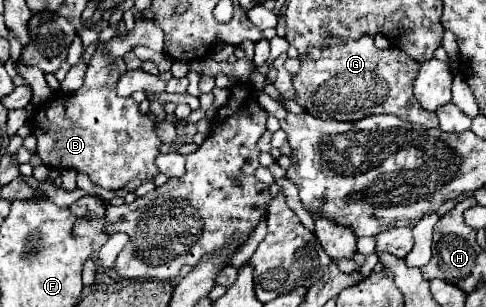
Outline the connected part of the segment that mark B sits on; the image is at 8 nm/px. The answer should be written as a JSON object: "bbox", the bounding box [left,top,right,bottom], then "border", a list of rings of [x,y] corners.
{"bbox":[34,46,160,190],"border":[[[100,46],[92,56],[84,84],[78,92],[72,94],[72,98],[70,94],[68,100],[52,98],[46,108],[40,108],[40,126],[34,126],[34,134],[38,138],[38,154],[48,168],[76,168],[86,172],[94,184],[110,186],[110,190],[116,190],[116,186],[124,186],[130,180],[154,180],[158,174],[156,156],[160,138],[156,136],[156,126],[152,124],[150,116],[142,116],[138,112],[138,104],[132,98],[120,98],[116,94],[116,82],[126,72],[126,64],[122,58],[102,54],[102,48],[104,46]]]}

